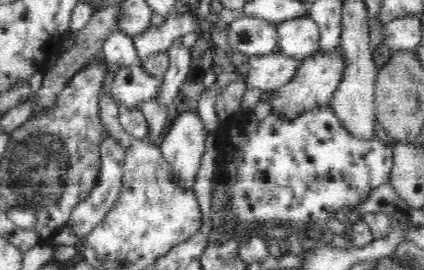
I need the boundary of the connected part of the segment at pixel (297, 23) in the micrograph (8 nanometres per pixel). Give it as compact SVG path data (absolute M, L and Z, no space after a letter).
M310 16L299 17L276 24L278 46L283 55L298 59L308 59L320 50L319 26Z

